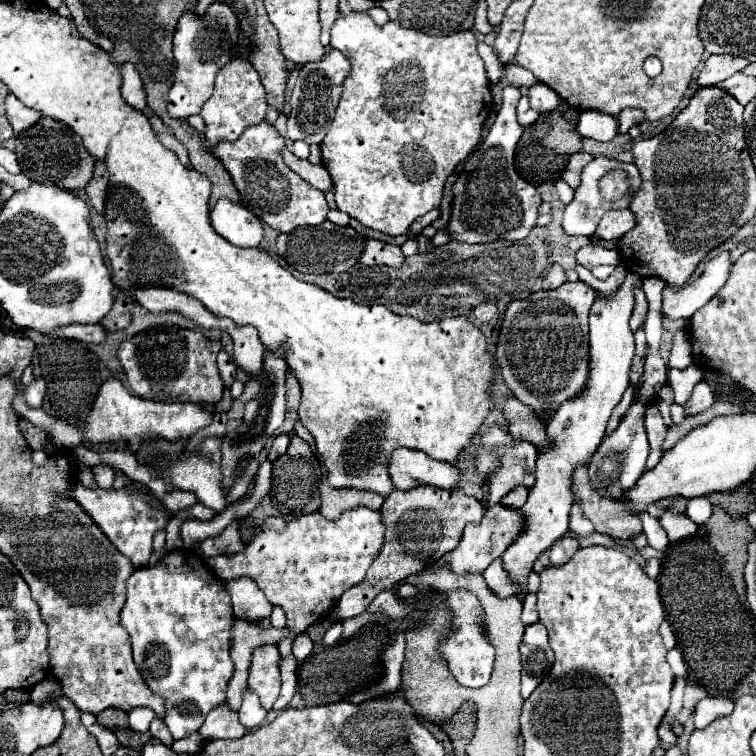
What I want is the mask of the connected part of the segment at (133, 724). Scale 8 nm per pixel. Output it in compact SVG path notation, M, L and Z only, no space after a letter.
M137 707L137 709L133 709L133 711L129 713L129 727L131 727L133 731L139 731L139 733L149 731L149 723L153 721L153 717L155 717L155 713L153 713L151 709L147 709L147 707Z

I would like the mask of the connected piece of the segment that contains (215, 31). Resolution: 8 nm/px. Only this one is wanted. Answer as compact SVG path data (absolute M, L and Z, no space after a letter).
M213 3L205 17L197 17L195 13L187 13L181 17L177 31L173 35L173 55L177 61L175 83L167 97L167 111L171 117L187 119L201 111L203 103L213 95L213 83L217 71L231 61L231 41L237 39L237 15L229 5Z

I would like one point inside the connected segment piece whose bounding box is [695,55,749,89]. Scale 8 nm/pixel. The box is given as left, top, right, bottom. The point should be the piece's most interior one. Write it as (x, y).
(718, 67)

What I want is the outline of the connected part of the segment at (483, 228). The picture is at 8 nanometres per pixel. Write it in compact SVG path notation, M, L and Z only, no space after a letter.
M509 85L503 89L503 103L501 109L497 111L495 123L489 129L489 135L479 145L479 149L465 161L463 171L459 173L459 179L453 187L455 199L451 219L447 225L449 233L457 241L467 243L491 243L499 239L521 241L535 227L535 221L539 217L541 195L531 183L521 179L513 167L515 145L523 135L523 127L519 125L515 113L519 99L521 99L519 87Z

